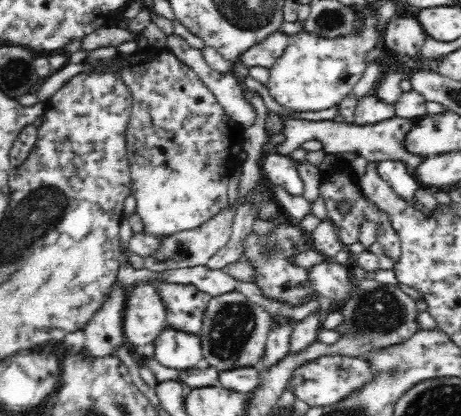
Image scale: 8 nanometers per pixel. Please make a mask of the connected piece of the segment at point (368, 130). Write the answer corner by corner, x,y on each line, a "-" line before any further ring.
281,116
284,124
284,135
286,141
277,145
275,154
281,156
290,156
295,149
299,149
302,143
311,139
317,139
323,144
326,154
341,155
353,154
363,157
368,163
377,163
381,161
401,161
409,170
417,168
426,157
416,157
408,153
404,147
404,140
413,129
415,119
401,118
393,116
389,119
380,121
373,125
357,125
355,123
336,122
334,120
303,120
296,119
293,116

